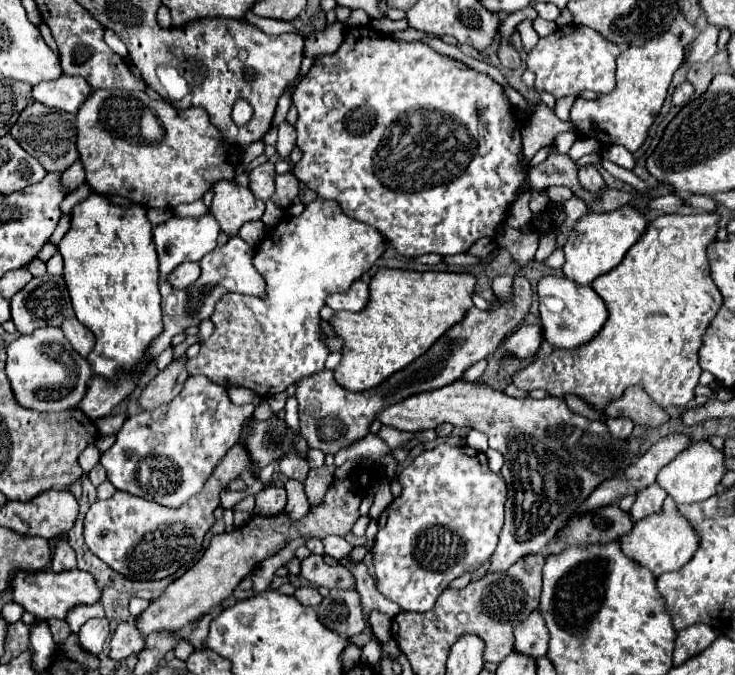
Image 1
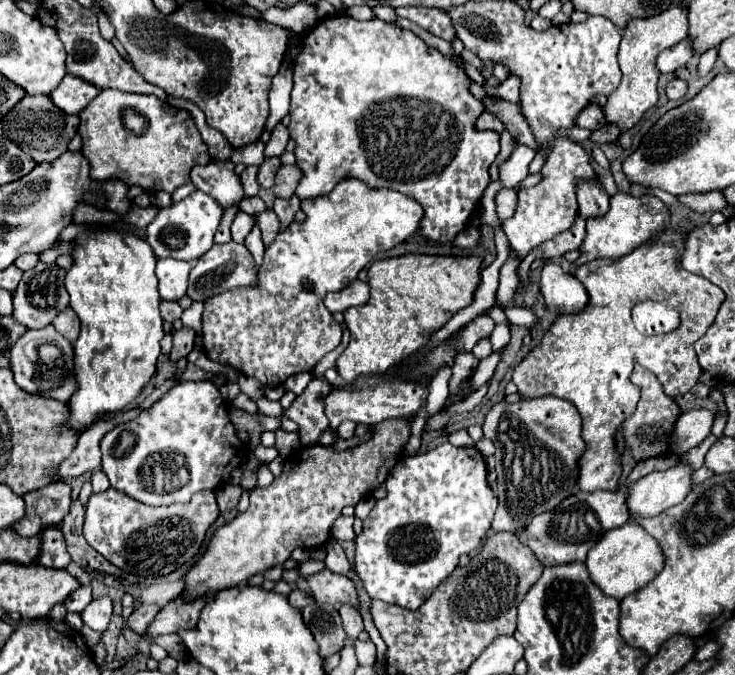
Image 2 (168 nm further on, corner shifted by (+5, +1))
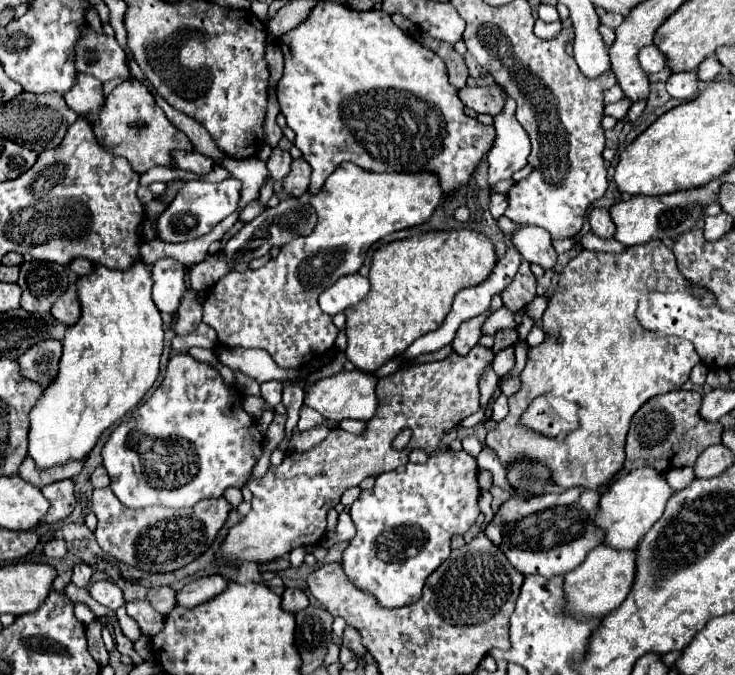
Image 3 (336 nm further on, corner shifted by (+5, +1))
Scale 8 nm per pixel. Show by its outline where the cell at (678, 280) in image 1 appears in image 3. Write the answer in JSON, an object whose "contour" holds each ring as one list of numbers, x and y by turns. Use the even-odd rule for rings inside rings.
{"contour":[[658,240,642,244,642,246,626,248,620,254,602,254,602,252,582,250,576,258,568,262,564,272,560,274,556,294,548,302,548,308,540,322,546,338,542,344,528,350,528,362,520,374,522,386,514,396,508,398,510,414,504,420,500,420,498,426,490,430,486,436,486,446,490,446,498,454,504,466,508,466,516,458,540,460,540,462,546,462,550,470,554,472,556,486,560,488,578,486,578,488,590,488,590,490,598,490,600,486,610,484,612,478,622,470,624,442,626,442,626,434,628,434,634,412,648,398,656,394,680,390,684,382,690,378,692,368,700,362,690,342,680,340,676,336,658,336,640,326,634,312,638,306,638,298,646,292,686,292,698,298,704,306,716,304,714,294,710,294,710,290,698,288,688,278,682,276,672,250,664,242,658,242],[540,394,562,396,578,404,580,428,574,430,570,436,566,436,564,442,556,442,554,438,544,438,540,434,534,434,532,430,518,426,522,412]]}

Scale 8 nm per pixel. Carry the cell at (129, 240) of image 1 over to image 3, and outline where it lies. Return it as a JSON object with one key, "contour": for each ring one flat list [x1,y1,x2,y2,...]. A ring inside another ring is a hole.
{"contour":[[140,260,130,270,110,270,106,266,94,266,88,276,78,276,78,302,82,306,80,320,66,330,62,340,64,352,60,360,60,372,44,390,44,396,30,412,30,448,28,454,40,468,64,464,68,460,82,460,90,454,100,434,120,420,130,408,138,406,142,396,150,390,158,378,158,364,164,348,162,316,152,300,152,274]]}

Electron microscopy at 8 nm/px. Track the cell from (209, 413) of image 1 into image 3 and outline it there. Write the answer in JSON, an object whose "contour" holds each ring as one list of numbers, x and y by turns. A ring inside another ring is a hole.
{"contour":[[178,354,168,362,166,376,152,398,136,408,134,414,110,434,102,448,102,458,112,480,110,488,124,506,186,508,202,498,220,498,230,486,240,488,262,454,260,442,262,434,258,432,256,422,242,410,236,394,224,384,222,376,212,366,198,362,188,354]]}

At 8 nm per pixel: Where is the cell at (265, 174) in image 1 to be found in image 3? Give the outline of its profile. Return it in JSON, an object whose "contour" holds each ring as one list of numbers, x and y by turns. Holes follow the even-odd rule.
{"contour":[[274,148,272,156,270,156,268,164,266,164,268,166,268,176,272,180,282,180,290,172,290,162,292,162,292,158,290,158,288,152,284,152,280,148]]}

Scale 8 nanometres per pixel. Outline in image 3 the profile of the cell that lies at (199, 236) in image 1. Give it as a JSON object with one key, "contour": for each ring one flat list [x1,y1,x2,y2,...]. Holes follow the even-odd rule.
{"contour":[[228,178,224,182,206,182,206,180,194,180,186,182,176,198,168,204,168,208,158,216,156,220,156,234,158,240,180,244,186,240,194,240,200,236,206,236,218,222,222,222,226,216,230,216,240,200,240,182,236,178]]}

